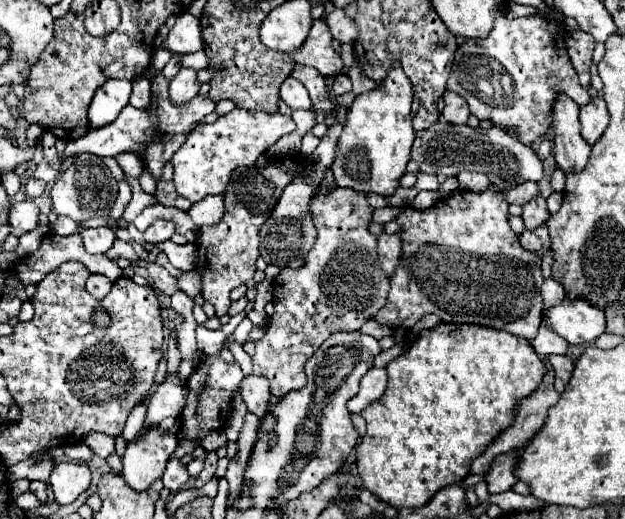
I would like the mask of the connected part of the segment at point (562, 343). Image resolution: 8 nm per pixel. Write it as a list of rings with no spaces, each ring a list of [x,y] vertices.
[[[546,325],[540,327],[538,335],[530,341],[530,345],[542,357],[552,355],[552,353],[562,353],[564,355],[568,351],[568,341],[562,339],[562,337],[558,337],[558,335],[554,335],[550,329],[546,329]]]

